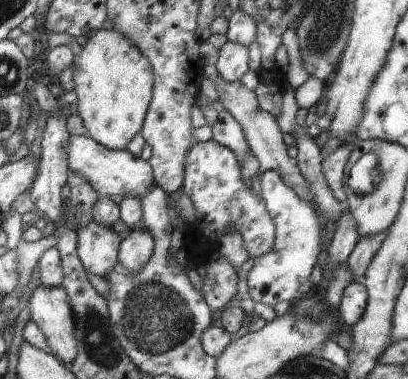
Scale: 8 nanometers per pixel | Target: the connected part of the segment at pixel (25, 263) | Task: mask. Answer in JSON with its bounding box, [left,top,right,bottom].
[18,232,60,287]

